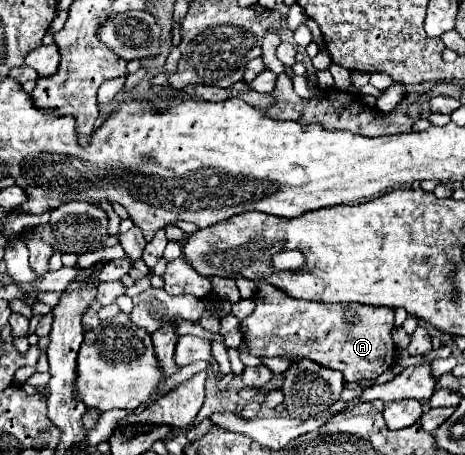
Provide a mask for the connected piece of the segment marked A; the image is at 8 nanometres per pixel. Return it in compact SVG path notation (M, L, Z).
M264 279L258 281L258 291L254 295L256 301L256 309L252 311L252 315L248 315L248 319L244 319L244 325L248 327L248 349L252 355L256 357L290 357L290 361L300 361L300 359L312 359L324 367L330 369L338 369L344 371L344 381L352 383L352 381L362 381L362 379L378 379L388 367L394 365L394 341L392 341L392 329L394 329L394 309L388 307L372 307L372 305L362 305L362 303L320 303L320 301L302 301L302 299L292 299L288 293L284 293L278 287L272 287L270 283L266 283Z

